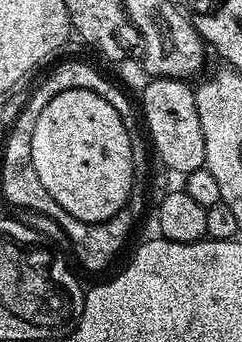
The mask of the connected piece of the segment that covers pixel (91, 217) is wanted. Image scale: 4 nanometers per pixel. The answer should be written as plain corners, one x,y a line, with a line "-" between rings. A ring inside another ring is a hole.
88,90
64,91
56,95
56,99
52,99
52,103
48,103
48,107
44,107
34,120
29,142
32,163
36,167
36,175
40,175
40,183
44,183
48,195
52,195
52,199
56,199
56,203
60,203
70,217
86,221
89,225
100,223
112,219
112,215
116,215
116,211
120,211
130,200
130,192
136,184
132,143
116,108
100,95

